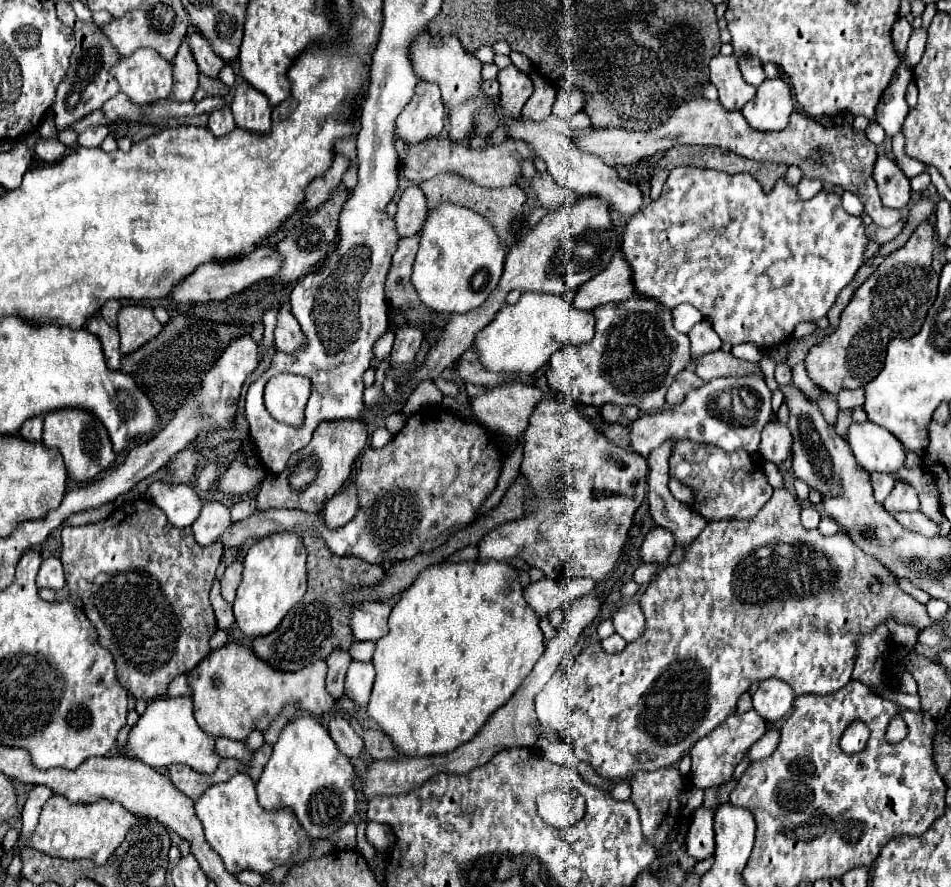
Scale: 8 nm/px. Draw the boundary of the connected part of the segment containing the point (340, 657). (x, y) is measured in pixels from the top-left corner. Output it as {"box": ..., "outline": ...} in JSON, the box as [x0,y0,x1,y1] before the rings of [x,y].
{"box":[325,646,351,698],"outline":[[[337,646],[337,648],[333,648],[333,652],[329,654],[329,658],[325,662],[327,662],[327,690],[337,698],[343,694],[343,678],[349,668],[351,656],[347,650]]]}

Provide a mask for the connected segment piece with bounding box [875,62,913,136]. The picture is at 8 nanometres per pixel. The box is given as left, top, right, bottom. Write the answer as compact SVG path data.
M901 62L889 88L885 90L881 102L877 104L875 122L879 126L883 126L887 136L897 134L905 122L905 116L909 112L909 106L905 102L905 90L907 90L907 84L911 82L911 78L913 78L913 74L907 70L905 62Z

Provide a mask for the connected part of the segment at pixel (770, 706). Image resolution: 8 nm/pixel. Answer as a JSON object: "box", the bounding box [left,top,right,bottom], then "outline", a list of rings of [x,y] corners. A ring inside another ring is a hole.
{"box":[753,678,793,722],"outline":[[[769,678],[763,680],[755,690],[753,708],[767,722],[777,722],[779,718],[785,718],[789,714],[789,710],[793,708],[793,698],[793,690],[785,682]]]}

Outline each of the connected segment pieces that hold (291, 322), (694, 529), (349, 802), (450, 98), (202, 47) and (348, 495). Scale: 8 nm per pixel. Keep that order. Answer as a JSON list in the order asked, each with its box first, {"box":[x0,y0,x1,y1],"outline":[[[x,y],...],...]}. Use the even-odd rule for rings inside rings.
[{"box":[275,308,305,354],"outline":[[[281,308],[279,310],[279,320],[275,328],[275,346],[279,352],[293,354],[305,346],[305,334],[301,332],[301,326],[297,318],[291,314],[291,310]]]},{"box":[649,440,707,546],"outline":[[[675,440],[671,442],[663,442],[659,448],[655,448],[651,454],[649,454],[649,512],[653,516],[653,522],[665,530],[669,530],[677,542],[677,546],[689,546],[697,536],[699,532],[707,526],[705,524],[705,518],[701,518],[699,514],[695,514],[687,504],[675,500],[667,488],[667,460],[669,460],[669,454],[671,454],[671,448],[673,448]]]},{"box":[257,712,359,840],"outline":[[[301,712],[281,730],[257,782],[257,796],[265,810],[291,808],[299,824],[315,840],[327,838],[345,826],[357,814],[359,804],[351,760],[337,750],[329,732],[307,712]]]},{"box":[409,32,493,142],"outline":[[[429,32],[417,34],[417,42],[413,44],[413,50],[409,50],[409,58],[413,62],[415,74],[421,80],[435,82],[441,88],[443,102],[449,108],[449,124],[447,124],[449,138],[455,142],[471,138],[475,130],[473,114],[477,112],[479,106],[493,102],[493,98],[485,98],[479,94],[479,88],[483,84],[481,62],[473,54],[467,54],[455,36],[431,36]]]},{"box":[187,32,227,78],"outline":[[[193,32],[187,38],[189,38],[189,46],[193,50],[199,70],[209,78],[217,78],[219,72],[223,70],[223,66],[227,66],[227,62],[219,54],[215,54],[215,50],[209,46],[209,42],[201,34]]]},{"box":[323,484,357,530],"outline":[[[349,484],[345,490],[337,492],[323,510],[323,522],[327,528],[335,530],[345,526],[357,512],[357,488],[355,484]]]}]

